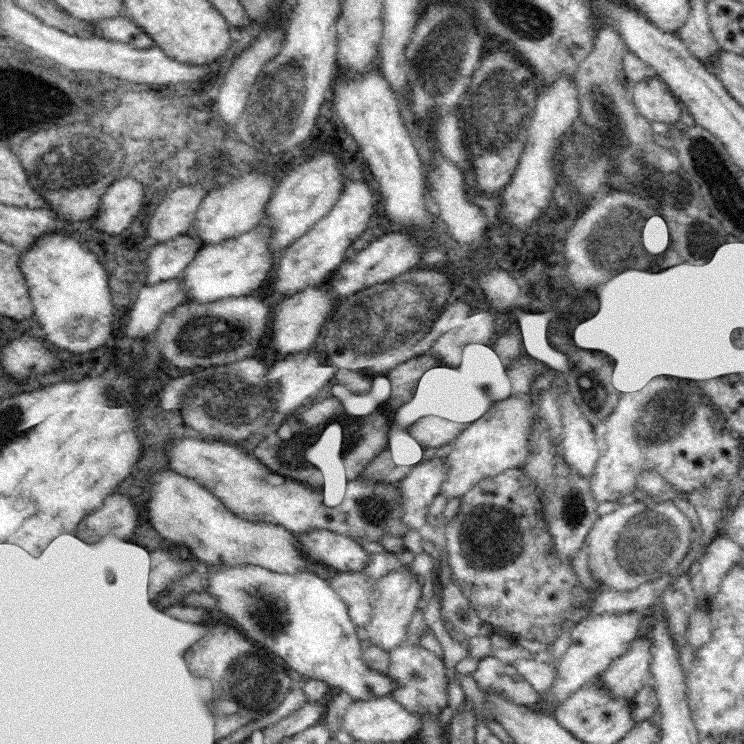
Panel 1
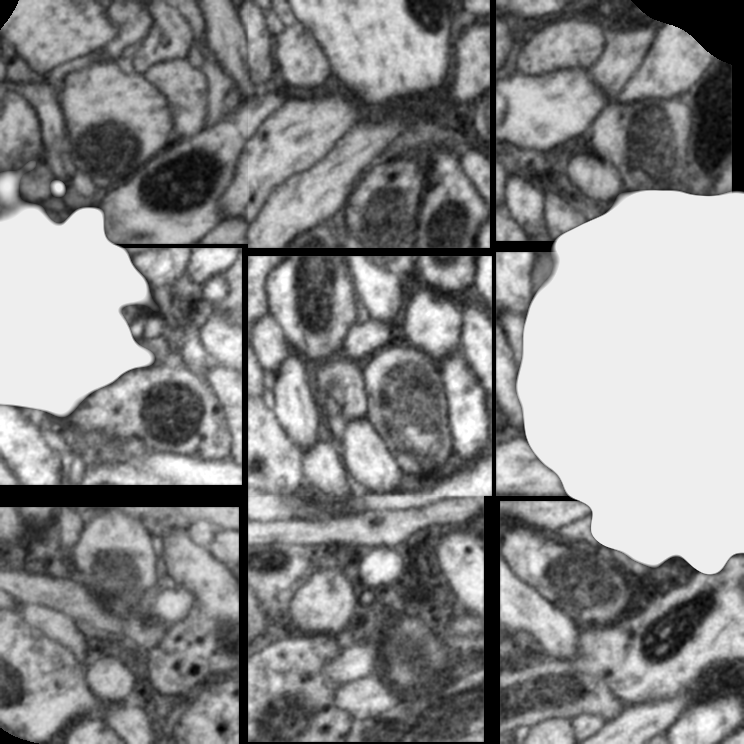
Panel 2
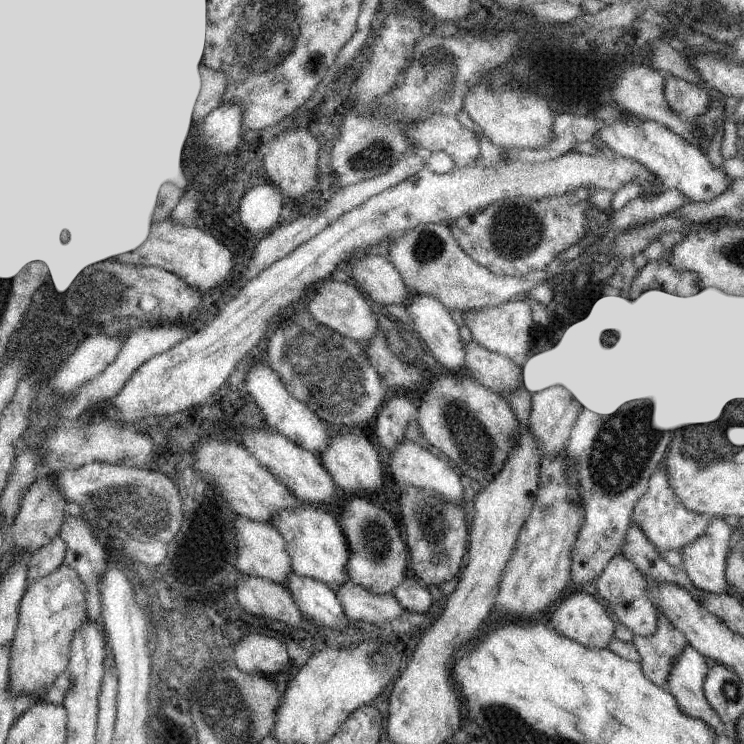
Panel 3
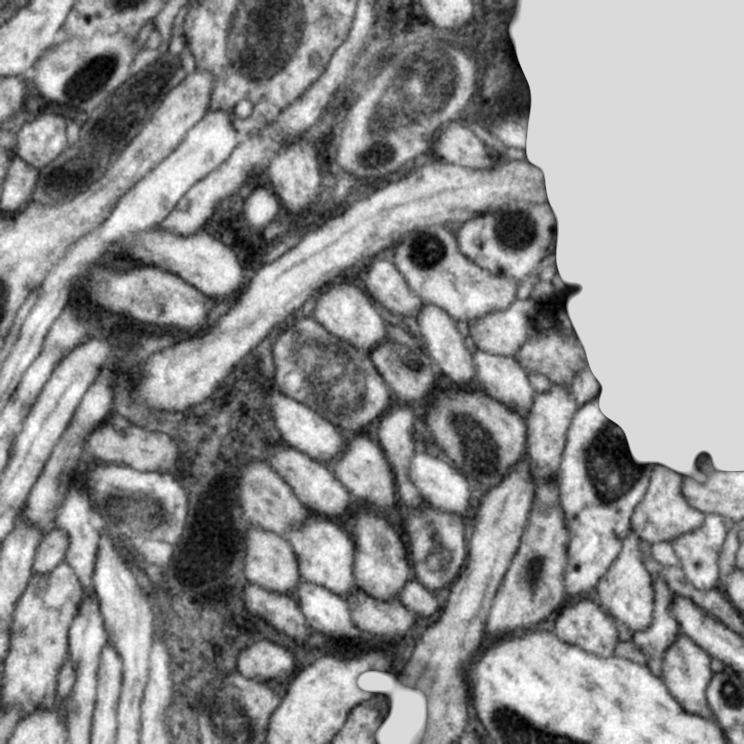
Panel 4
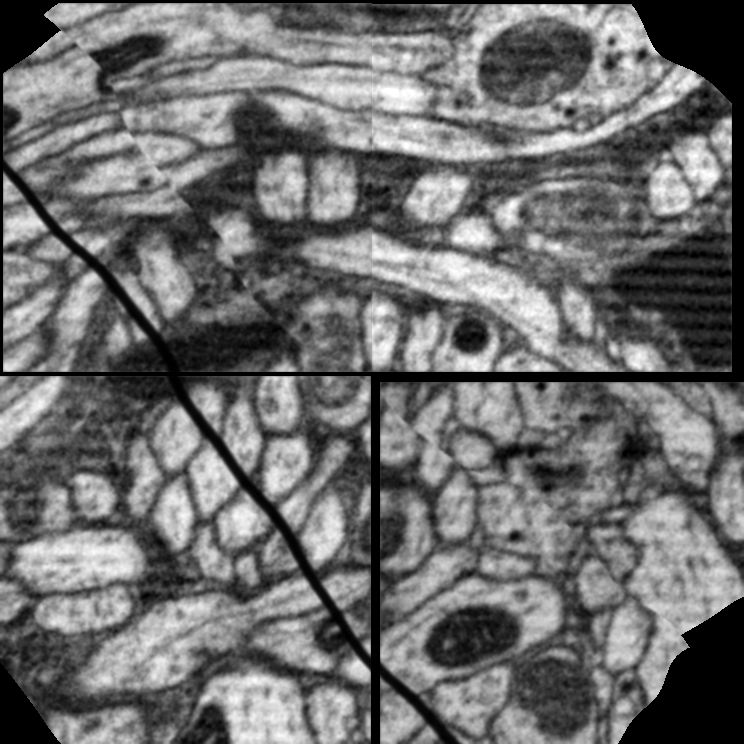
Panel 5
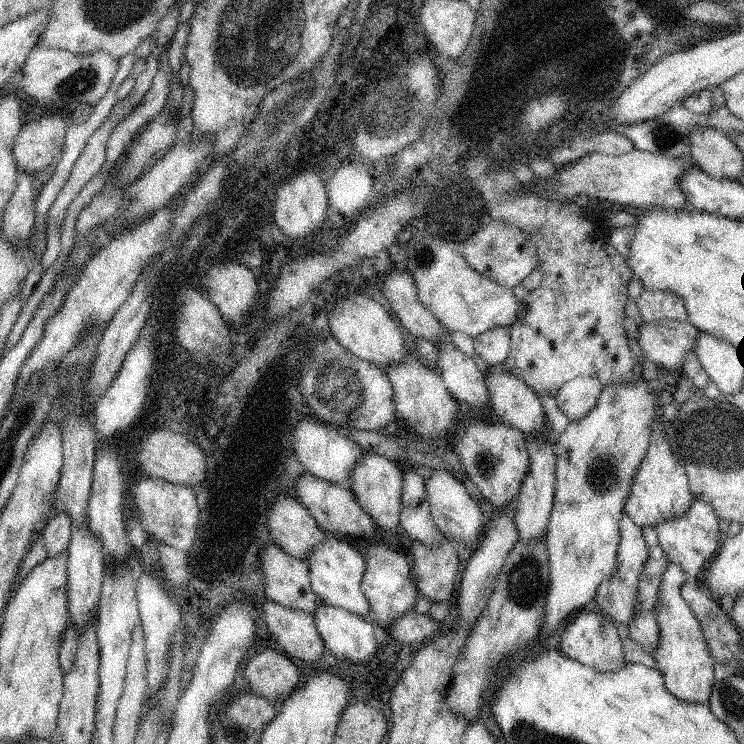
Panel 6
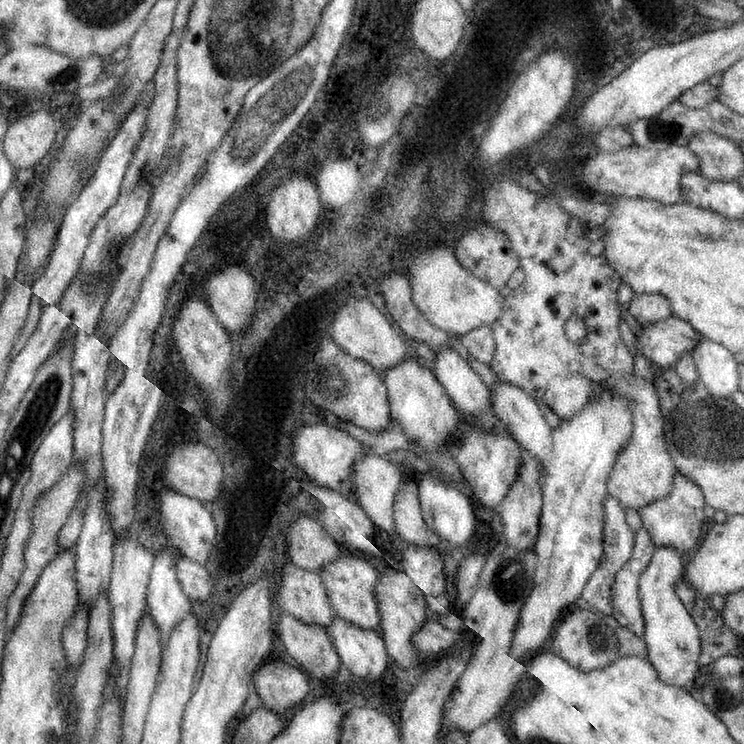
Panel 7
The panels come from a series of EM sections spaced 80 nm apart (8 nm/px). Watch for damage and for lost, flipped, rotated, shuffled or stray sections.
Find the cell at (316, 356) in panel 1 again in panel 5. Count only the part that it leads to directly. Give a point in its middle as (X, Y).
(322, 535)

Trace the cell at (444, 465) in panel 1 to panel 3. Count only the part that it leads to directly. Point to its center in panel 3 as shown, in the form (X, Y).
(506, 329)

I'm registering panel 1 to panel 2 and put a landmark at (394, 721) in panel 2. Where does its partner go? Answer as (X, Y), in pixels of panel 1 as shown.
(686, 235)

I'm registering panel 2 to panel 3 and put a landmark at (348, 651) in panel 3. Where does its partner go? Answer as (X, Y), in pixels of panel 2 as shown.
(516, 131)

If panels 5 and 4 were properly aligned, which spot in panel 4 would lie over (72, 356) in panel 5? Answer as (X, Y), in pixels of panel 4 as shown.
(148, 599)

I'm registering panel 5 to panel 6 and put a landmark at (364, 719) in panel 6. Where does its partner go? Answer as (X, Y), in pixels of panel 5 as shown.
(117, 601)

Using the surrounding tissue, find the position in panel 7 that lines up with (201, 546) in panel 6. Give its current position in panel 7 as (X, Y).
(210, 553)

